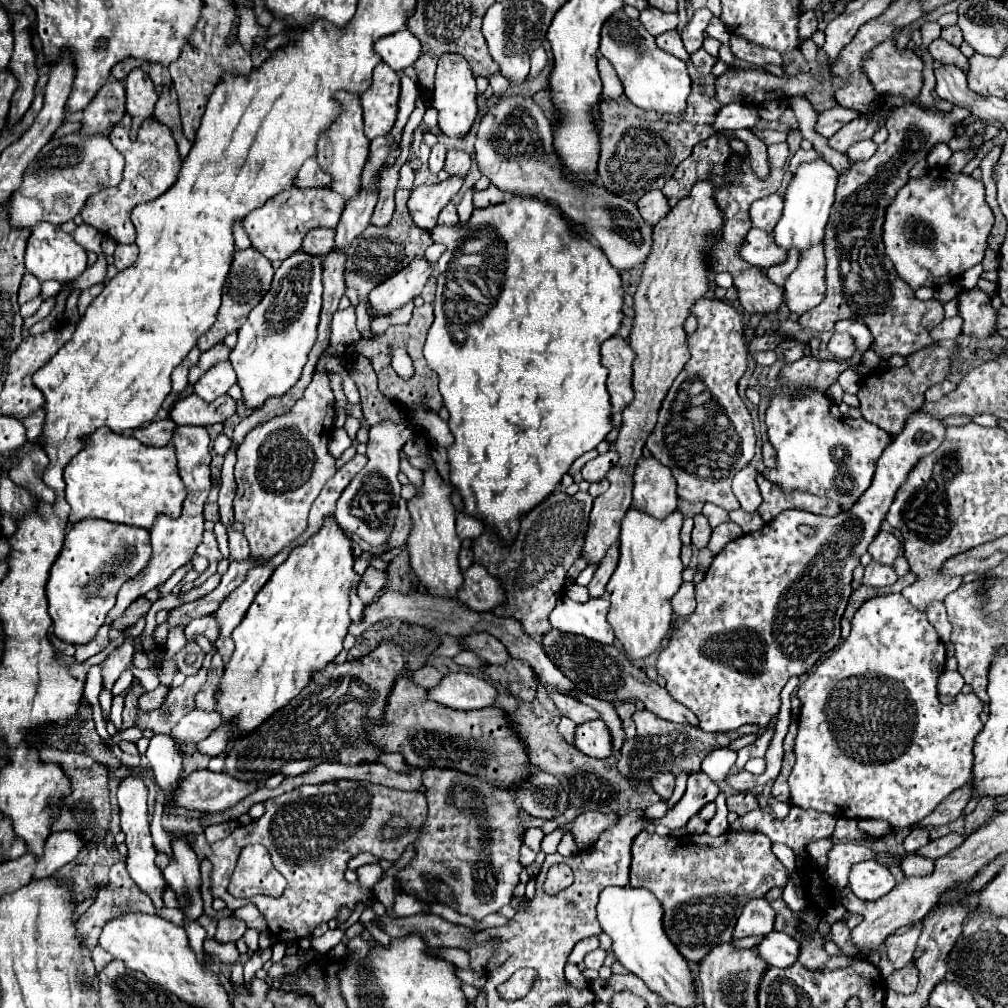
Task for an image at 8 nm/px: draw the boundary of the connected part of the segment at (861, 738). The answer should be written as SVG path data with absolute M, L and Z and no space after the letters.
M888 594L888 596L876 596L864 602L858 612L852 618L852 632L850 636L836 648L828 658L824 658L812 674L800 684L798 688L798 698L802 702L800 708L800 718L798 718L798 734L796 734L796 744L794 744L794 754L796 754L796 764L792 768L792 774L788 778L790 786L790 800L794 806L804 808L804 810L818 810L818 812L828 812L836 818L880 818L892 824L894 828L910 828L928 814L936 810L936 806L948 798L956 788L964 786L972 778L972 762L974 762L974 738L982 730L982 700L976 694L958 694L952 704L942 704L938 700L938 678L944 672L944 662L946 662L946 646L938 638L936 630L930 626L928 618L924 612L916 610L902 594Z

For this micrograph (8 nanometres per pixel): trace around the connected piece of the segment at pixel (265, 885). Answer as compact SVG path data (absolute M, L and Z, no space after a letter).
M250 844L242 850L236 870L230 880L230 894L234 898L250 898L256 894L278 896L286 888L286 880L272 866L270 854L262 844Z

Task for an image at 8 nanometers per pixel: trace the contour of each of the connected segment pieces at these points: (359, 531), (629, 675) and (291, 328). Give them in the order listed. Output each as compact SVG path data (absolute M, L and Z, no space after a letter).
M380 422L370 428L370 440L368 440L368 464L364 470L360 470L350 486L342 492L338 506L336 506L336 520L338 524L350 532L356 534L360 540L368 542L370 546L378 548L388 544L388 538L394 530L396 514L398 514L398 500L400 500L400 482L398 482L398 450L406 444L408 438L412 438L414 428L408 422L392 424L392 422Z
M550 630L546 634L540 636L540 644L546 652L546 656L556 664L556 668L562 670L562 674L566 678L570 678L582 692L600 698L600 700L608 700L608 702L626 702L626 700L642 700L644 706L654 712L656 716L676 722L676 724L698 724L696 714L690 712L690 708L686 708L684 704L676 702L666 688L658 686L656 682L650 682L646 678L646 674L636 668L626 654L622 654L620 648L616 648L614 644L600 644L594 642L590 638L578 636L578 634L566 634L566 632L558 632L558 630Z
M302 250L282 260L280 268L274 274L270 290L252 308L246 324L238 330L238 344L230 354L230 362L238 374L238 384L242 386L242 398L246 406L260 408L266 398L282 396L298 382L302 368L308 360L308 354L316 342L316 326L320 320L320 308L322 308L322 272L324 272L322 258L306 254Z

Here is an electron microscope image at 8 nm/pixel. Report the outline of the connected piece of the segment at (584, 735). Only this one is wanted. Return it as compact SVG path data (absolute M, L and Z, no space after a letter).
M602 720L578 724L576 736L574 736L574 746L594 758L606 758L612 754L610 732Z

